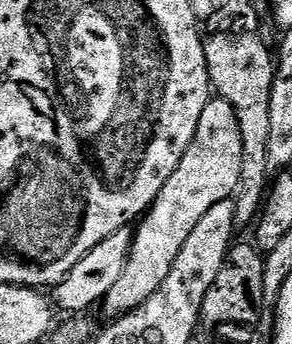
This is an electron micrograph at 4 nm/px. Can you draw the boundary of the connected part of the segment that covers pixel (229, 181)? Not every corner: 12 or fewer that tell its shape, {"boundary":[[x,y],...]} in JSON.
{"boundary":[[225,98],[135,229],[102,303],[115,320],[162,288],[182,244],[240,189],[242,132]]}

